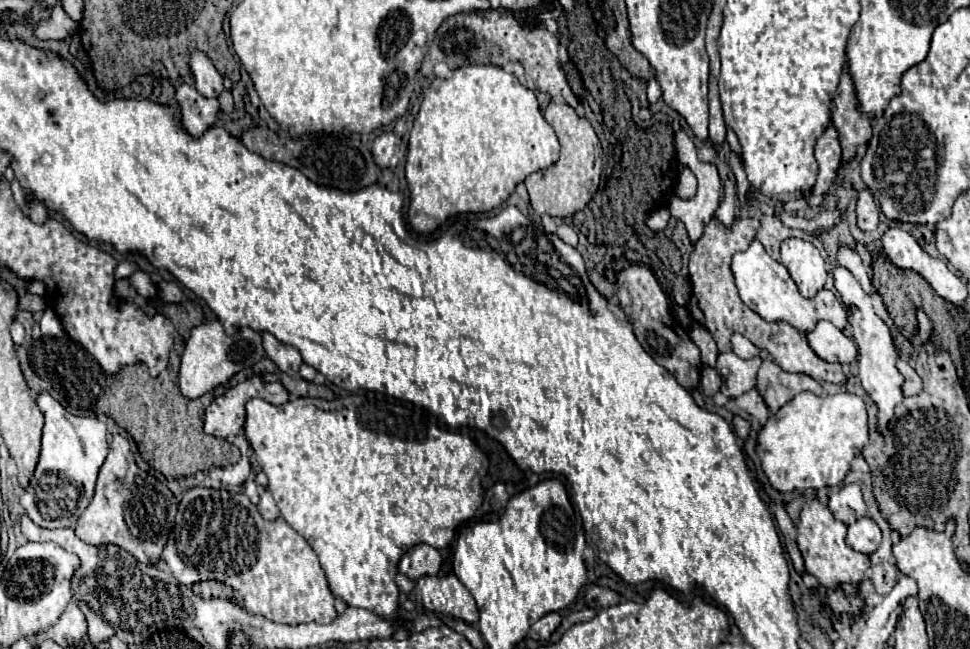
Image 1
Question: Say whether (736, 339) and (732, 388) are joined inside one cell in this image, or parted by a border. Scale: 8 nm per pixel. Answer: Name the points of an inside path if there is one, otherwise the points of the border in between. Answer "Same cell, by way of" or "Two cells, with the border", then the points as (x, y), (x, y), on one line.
Two cells, with the border (730, 351), (739, 356), (739, 358), (744, 359), (751, 359), (755, 356), (761, 355)

